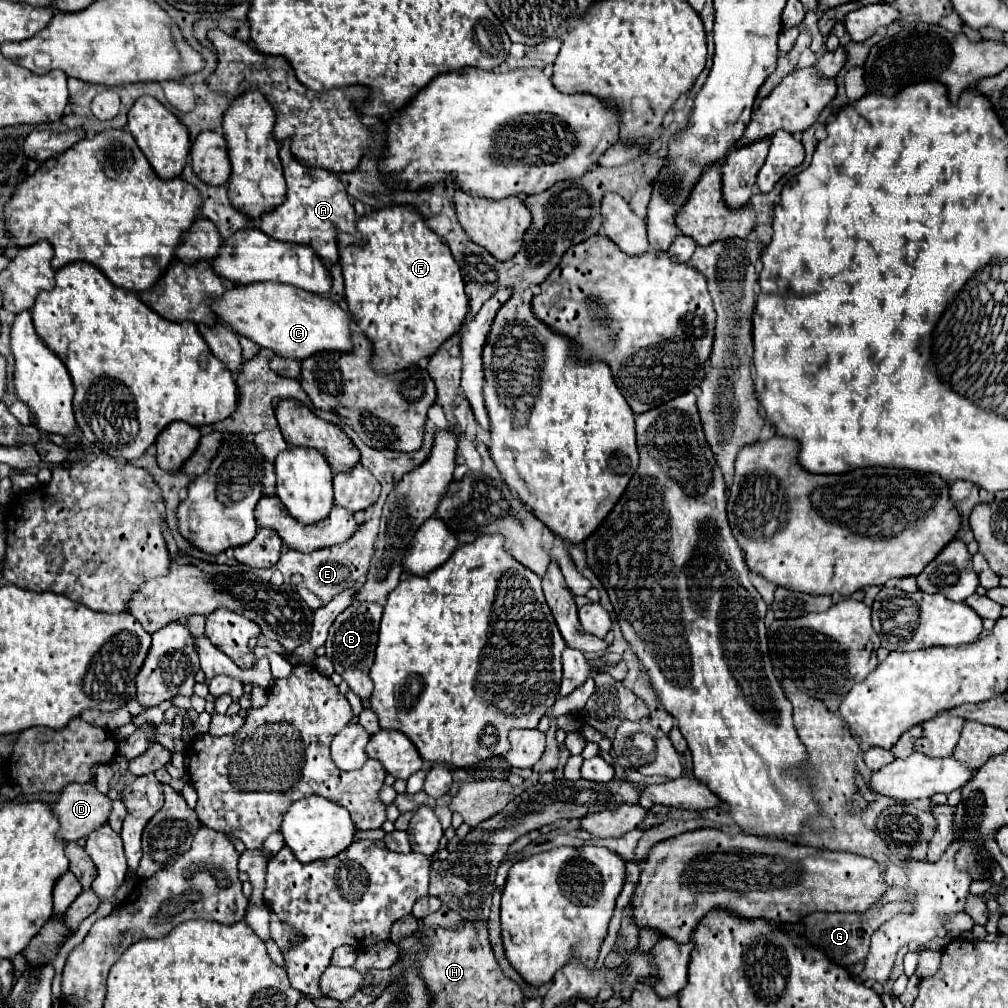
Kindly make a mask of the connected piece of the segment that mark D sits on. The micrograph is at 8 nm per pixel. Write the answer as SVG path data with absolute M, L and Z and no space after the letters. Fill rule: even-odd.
M71 783L63 789L59 803L53 805L61 821L59 835L65 841L87 837L95 827L109 821L113 801L101 793L95 783Z

